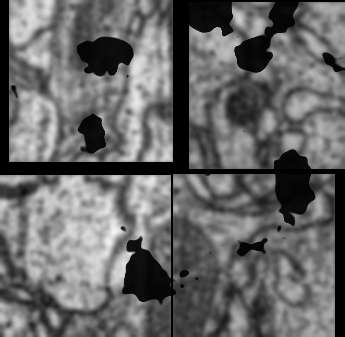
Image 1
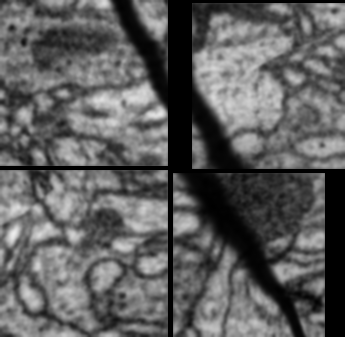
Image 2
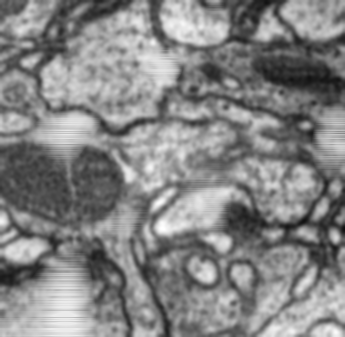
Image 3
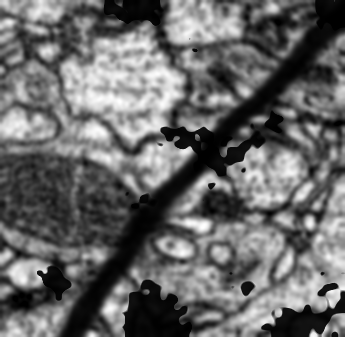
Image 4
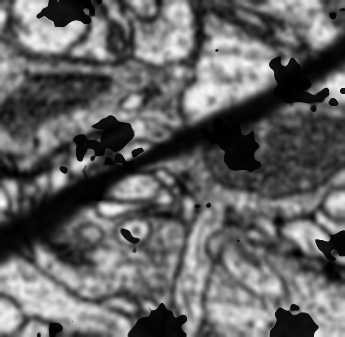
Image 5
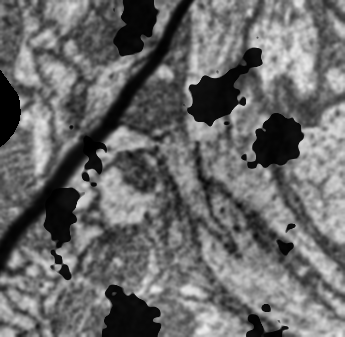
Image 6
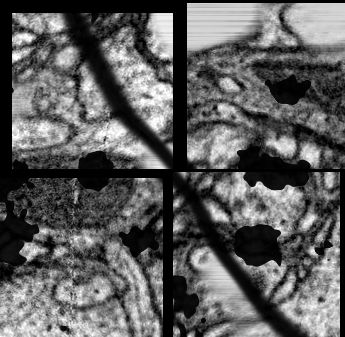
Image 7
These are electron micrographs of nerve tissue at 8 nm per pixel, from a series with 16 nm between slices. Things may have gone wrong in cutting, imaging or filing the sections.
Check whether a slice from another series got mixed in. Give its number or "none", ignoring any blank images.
6

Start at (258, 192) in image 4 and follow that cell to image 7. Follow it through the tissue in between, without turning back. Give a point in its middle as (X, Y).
(265, 206)

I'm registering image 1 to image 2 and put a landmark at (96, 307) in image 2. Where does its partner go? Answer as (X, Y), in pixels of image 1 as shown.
(332, 100)

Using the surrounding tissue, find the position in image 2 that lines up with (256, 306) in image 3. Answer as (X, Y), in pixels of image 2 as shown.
(89, 306)

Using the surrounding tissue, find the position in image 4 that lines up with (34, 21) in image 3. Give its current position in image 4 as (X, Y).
(49, 7)

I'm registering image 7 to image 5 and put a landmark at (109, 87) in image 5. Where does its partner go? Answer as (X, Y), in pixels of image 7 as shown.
(254, 72)

